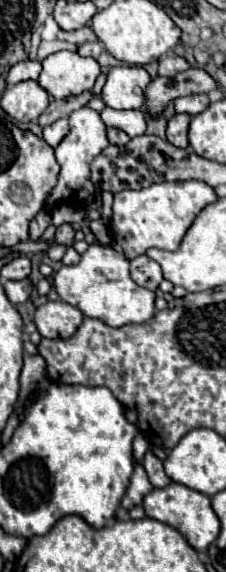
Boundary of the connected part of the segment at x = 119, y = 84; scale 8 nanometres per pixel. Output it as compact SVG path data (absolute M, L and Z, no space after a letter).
M121 66L111 68L107 82L103 86L101 98L109 108L115 110L135 110L145 104L145 88L151 82L151 76L145 68L139 66Z

